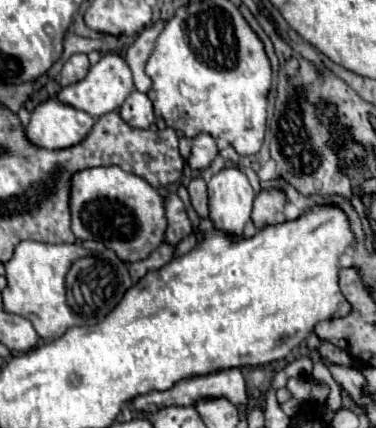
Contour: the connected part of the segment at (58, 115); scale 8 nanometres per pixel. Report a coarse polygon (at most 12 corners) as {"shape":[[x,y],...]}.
{"shape":[[56,99],[40,103],[26,137],[42,149],[84,141],[96,119]]}

